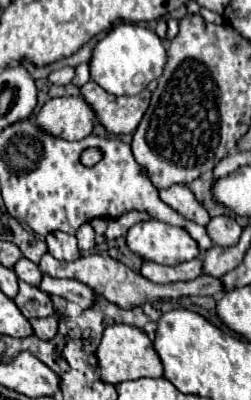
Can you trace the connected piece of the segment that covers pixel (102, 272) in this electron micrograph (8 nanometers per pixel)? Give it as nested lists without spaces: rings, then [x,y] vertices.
[[[44,254],[40,260],[40,270],[48,276],[54,278],[70,278],[70,280],[78,280],[86,286],[90,286],[96,294],[104,296],[108,302],[124,308],[124,310],[132,310],[136,306],[142,306],[146,302],[156,302],[156,300],[164,300],[164,298],[180,298],[180,296],[220,296],[222,294],[222,284],[218,278],[212,276],[198,276],[194,280],[188,282],[172,282],[168,286],[156,286],[154,282],[150,282],[148,278],[136,274],[134,270],[128,270],[128,266],[124,266],[122,262],[110,258],[110,256],[102,256],[102,254],[88,254],[88,256],[80,256],[72,262],[60,262],[56,260],[52,254]]]

